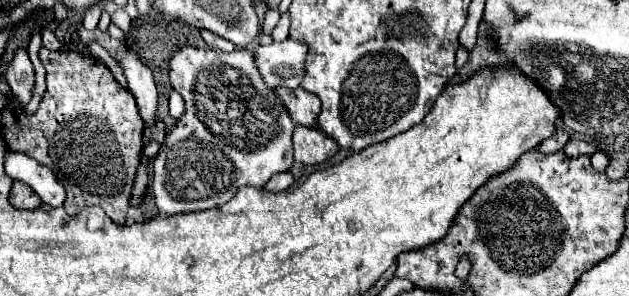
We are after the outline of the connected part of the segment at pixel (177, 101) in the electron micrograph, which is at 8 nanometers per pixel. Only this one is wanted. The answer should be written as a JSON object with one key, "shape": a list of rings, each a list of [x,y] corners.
{"shape":[[[172,91],[170,93],[170,115],[174,119],[180,119],[182,117],[182,111],[186,111],[184,99],[182,99],[182,95],[178,95],[178,91]]]}

